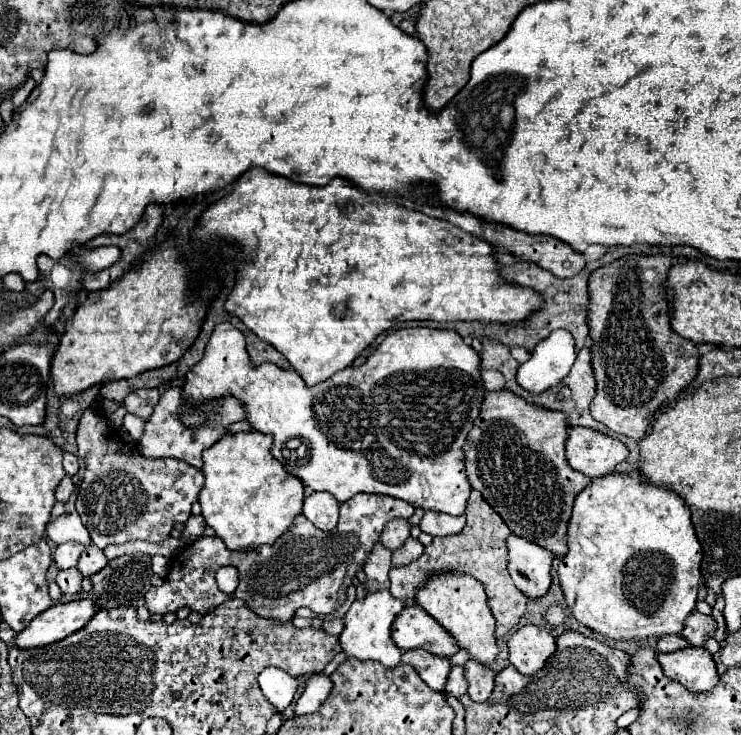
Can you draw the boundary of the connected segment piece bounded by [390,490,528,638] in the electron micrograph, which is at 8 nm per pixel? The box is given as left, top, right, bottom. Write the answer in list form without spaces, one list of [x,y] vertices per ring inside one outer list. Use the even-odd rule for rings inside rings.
[[[472,490],[466,506],[466,526],[460,534],[446,536],[446,538],[434,538],[430,546],[424,548],[424,554],[398,570],[390,570],[390,594],[394,598],[400,598],[406,602],[406,606],[416,604],[416,594],[426,584],[430,574],[440,572],[462,572],[478,578],[478,582],[484,584],[484,590],[488,594],[490,610],[496,618],[496,638],[504,638],[508,632],[512,632],[522,614],[526,612],[528,598],[514,586],[512,578],[508,578],[508,546],[506,540],[510,536],[510,528],[502,522],[500,514],[494,512],[494,508],[484,502],[482,494]]]

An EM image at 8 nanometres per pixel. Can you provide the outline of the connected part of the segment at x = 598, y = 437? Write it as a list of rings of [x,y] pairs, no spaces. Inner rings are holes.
[[[570,428],[566,458],[574,470],[590,478],[600,478],[616,472],[616,466],[628,458],[628,448],[618,438],[602,432],[590,428]]]

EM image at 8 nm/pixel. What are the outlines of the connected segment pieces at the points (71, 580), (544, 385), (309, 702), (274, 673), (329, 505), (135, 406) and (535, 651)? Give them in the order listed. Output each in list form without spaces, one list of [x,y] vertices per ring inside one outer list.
[[[76,568],[70,570],[60,570],[56,576],[56,584],[60,586],[62,594],[78,594],[82,590],[82,574]]]
[[[554,330],[532,352],[530,360],[518,368],[518,384],[530,392],[544,392],[570,372],[576,360],[574,340],[566,330]]]
[[[314,674],[306,680],[306,686],[304,686],[304,692],[302,696],[296,700],[294,704],[294,714],[296,716],[302,716],[302,714],[312,714],[314,710],[320,708],[320,704],[328,698],[332,690],[332,682],[328,676],[324,674]]]
[[[266,668],[258,676],[258,682],[260,682],[264,696],[278,710],[286,710],[292,704],[296,692],[298,692],[298,686],[300,686],[300,682],[296,678],[292,678],[290,674],[286,674],[284,670],[278,670],[278,668]]]
[[[312,492],[304,500],[304,516],[320,530],[332,530],[338,522],[338,502],[328,492]]]
[[[148,388],[148,390],[134,390],[132,394],[126,396],[124,406],[128,412],[140,416],[144,422],[148,422],[150,414],[154,412],[154,406],[158,404],[160,392],[158,388]]]
[[[522,626],[508,640],[510,662],[520,674],[538,672],[556,650],[556,638],[540,626]]]

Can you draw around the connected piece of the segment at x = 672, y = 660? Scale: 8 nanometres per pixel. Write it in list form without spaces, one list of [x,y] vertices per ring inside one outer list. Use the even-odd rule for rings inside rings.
[[[684,648],[678,652],[658,654],[662,670],[672,678],[682,682],[692,692],[710,692],[718,684],[716,664],[704,648]]]

